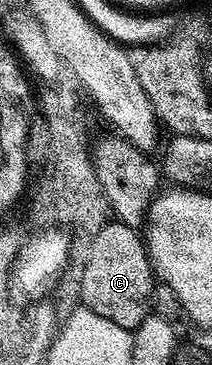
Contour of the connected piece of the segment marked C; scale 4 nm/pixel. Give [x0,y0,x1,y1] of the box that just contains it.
[77,221,157,332]

